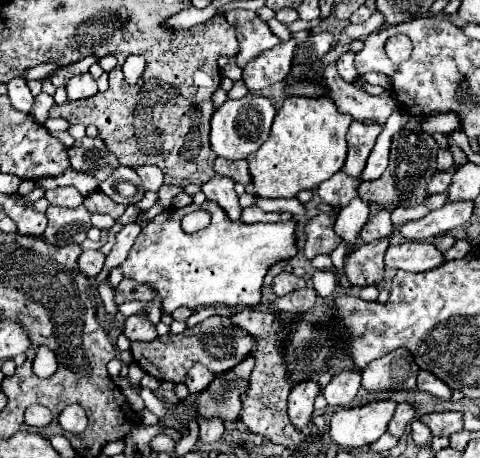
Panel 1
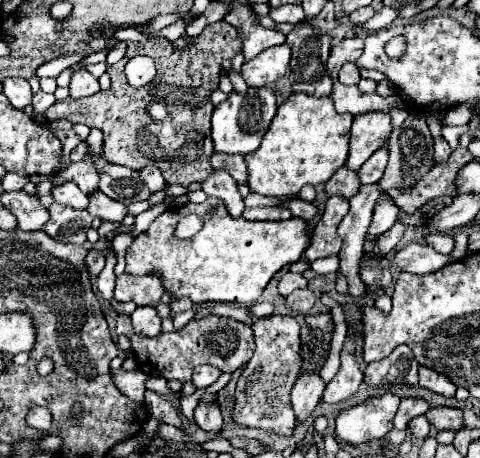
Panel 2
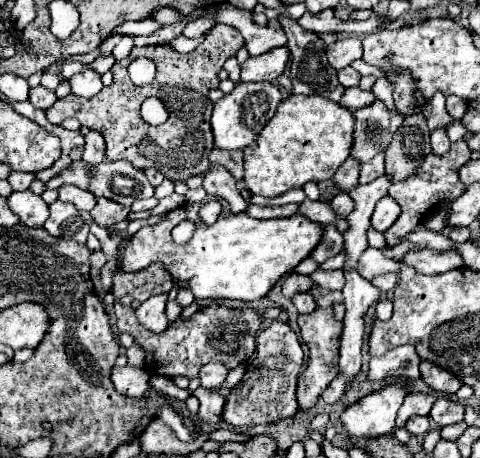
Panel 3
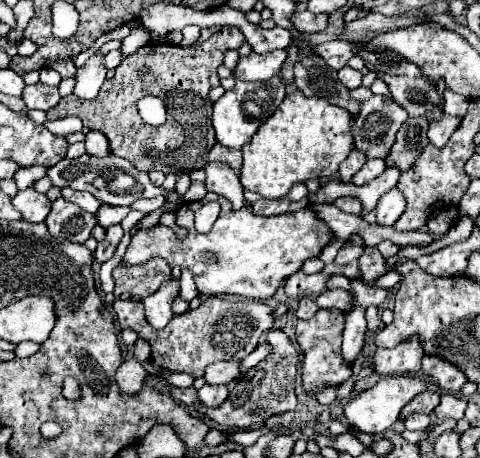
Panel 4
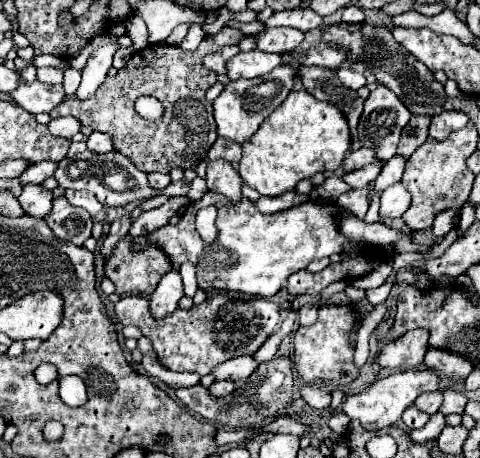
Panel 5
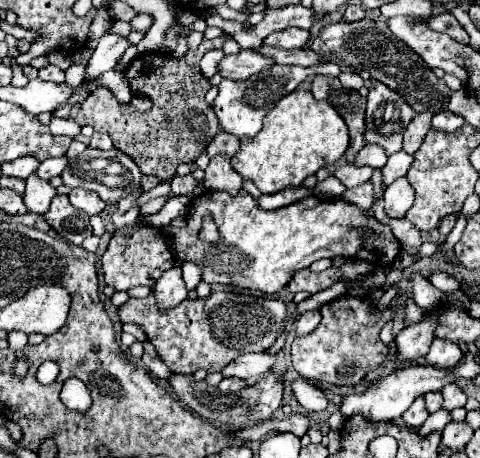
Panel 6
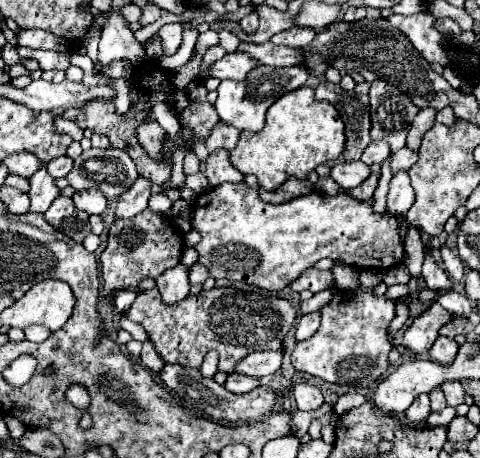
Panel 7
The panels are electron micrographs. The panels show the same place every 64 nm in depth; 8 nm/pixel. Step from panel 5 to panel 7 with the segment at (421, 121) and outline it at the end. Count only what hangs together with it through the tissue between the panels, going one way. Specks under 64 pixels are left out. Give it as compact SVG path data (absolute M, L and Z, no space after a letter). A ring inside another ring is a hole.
M422 108L422 110L416 114L416 120L412 122L412 128L410 128L406 146L408 146L408 148L418 148L420 142L422 142L424 132L434 126L434 120L436 120L436 110L434 110L434 108Z

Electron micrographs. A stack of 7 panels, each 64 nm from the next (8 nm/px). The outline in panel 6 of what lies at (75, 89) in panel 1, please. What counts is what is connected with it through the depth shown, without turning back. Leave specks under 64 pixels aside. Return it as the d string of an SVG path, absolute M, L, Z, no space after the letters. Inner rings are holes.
M106 32L100 38L100 44L98 44L96 52L90 58L86 74L90 78L98 78L100 74L112 70L118 64L120 56L126 52L128 46L132 46L132 44L130 44L130 40L126 36L118 36L114 32Z

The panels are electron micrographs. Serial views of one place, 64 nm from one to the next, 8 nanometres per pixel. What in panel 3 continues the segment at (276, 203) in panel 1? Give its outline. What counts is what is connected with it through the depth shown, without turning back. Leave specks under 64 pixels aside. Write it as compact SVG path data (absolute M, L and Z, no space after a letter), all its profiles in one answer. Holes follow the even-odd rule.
M304 200L302 202L302 206L300 206L300 210L298 210L300 214L304 214L304 216L308 216L310 220L314 220L314 222L320 222L322 226L336 226L336 230L340 232L340 234L344 234L346 230L348 230L348 220L346 218L342 218L342 216L338 216L332 208L330 208L330 204L324 204L324 202L314 202L314 200Z

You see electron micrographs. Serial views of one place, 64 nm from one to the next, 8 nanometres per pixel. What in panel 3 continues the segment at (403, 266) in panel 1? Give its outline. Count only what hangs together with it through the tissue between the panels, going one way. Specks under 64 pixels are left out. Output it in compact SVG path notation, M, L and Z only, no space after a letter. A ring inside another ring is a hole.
M456 248L448 250L410 250L404 256L404 262L414 266L420 274L444 274L448 270L458 270L464 266L462 256L456 252Z

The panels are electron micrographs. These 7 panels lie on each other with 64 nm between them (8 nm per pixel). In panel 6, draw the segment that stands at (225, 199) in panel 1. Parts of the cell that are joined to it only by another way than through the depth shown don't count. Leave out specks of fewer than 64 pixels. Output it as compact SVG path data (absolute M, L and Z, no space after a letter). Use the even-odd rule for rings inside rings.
M218 154L210 160L208 168L204 170L204 186L208 190L226 190L226 192L238 192L242 188L242 176L232 168L232 162L228 156Z

